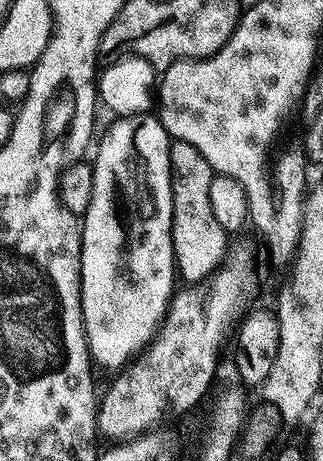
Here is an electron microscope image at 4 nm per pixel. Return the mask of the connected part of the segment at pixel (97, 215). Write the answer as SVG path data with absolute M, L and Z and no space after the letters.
M112 119L95 152L93 198L81 216L79 249L79 306L87 351L98 367L114 370L132 363L155 339L177 288L171 241L171 144L153 144L149 152L141 152L129 148L125 140L121 144L119 134L121 122Z

